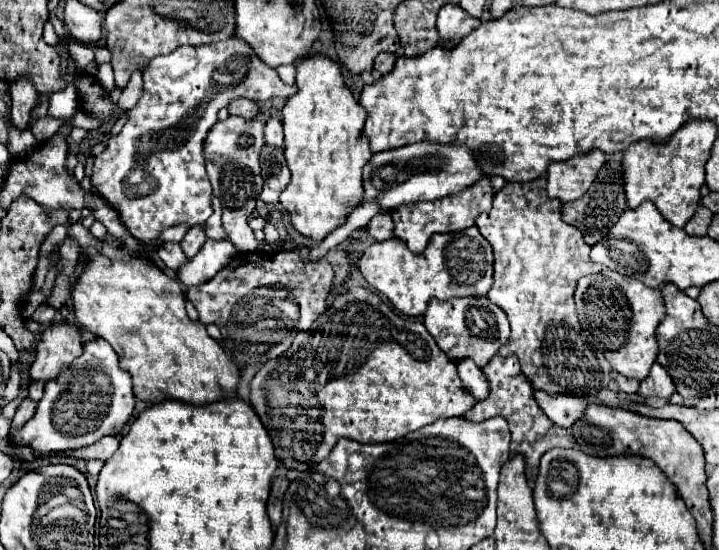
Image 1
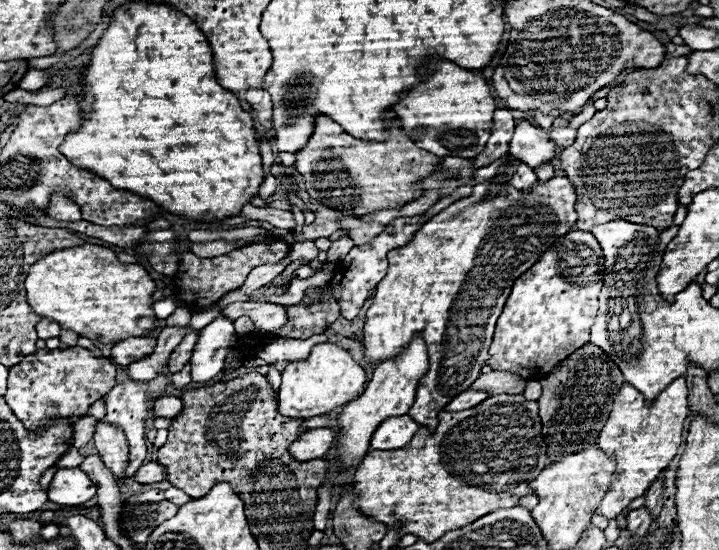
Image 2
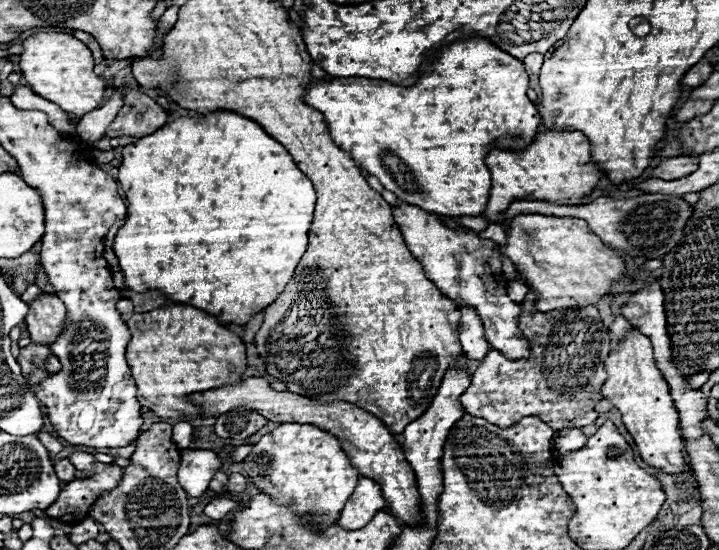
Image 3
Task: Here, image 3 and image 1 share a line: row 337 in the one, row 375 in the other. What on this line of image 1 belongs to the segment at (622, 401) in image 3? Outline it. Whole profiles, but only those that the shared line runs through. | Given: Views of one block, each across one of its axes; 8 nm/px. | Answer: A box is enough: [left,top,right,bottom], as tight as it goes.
[574,270,664,380]

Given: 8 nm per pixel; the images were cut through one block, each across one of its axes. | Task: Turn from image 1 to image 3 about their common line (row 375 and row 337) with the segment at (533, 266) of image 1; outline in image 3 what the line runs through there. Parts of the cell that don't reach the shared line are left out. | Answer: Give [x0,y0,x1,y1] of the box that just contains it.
[460,304,610,430]

